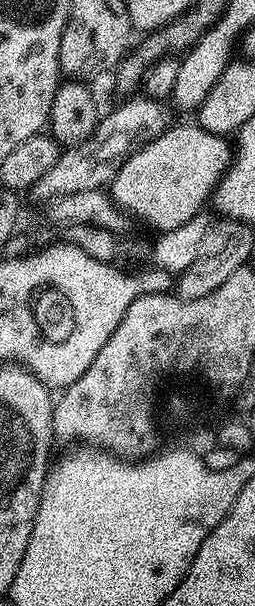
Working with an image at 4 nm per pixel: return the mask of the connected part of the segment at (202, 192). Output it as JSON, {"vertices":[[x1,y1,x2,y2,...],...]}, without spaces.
{"vertices":[[172,124,153,142,132,151,112,178,110,197,125,215,133,214,156,232,178,228,209,205,233,157,233,143,225,135,206,132,199,124]]}

